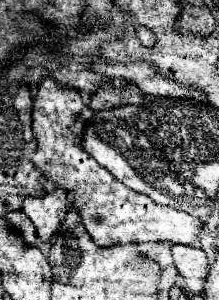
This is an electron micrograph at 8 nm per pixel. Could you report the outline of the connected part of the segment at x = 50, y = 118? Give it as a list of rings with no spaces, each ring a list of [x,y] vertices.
[[[44,78],[34,90],[34,136],[38,142],[38,152],[32,156],[34,166],[42,176],[56,188],[66,190],[72,200],[68,208],[76,210],[82,224],[94,244],[116,246],[116,244],[142,244],[142,242],[168,242],[198,246],[202,222],[186,212],[170,206],[152,202],[148,196],[126,188],[116,180],[106,168],[102,168],[82,146],[82,134],[86,120],[92,118],[92,110],[86,106],[80,92],[72,88],[62,88],[54,78]]]

